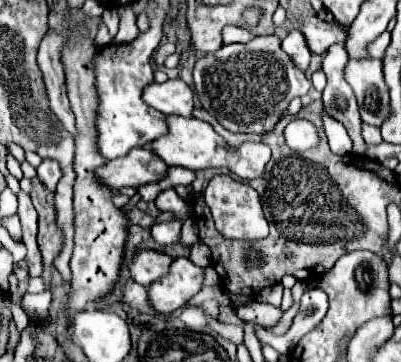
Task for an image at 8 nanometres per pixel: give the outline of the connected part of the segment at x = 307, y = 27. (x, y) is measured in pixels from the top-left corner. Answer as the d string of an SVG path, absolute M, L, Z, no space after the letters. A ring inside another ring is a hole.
M318 16L302 18L300 32L306 38L306 44L312 54L324 54L332 44L342 42L346 38L346 28L334 22L324 22Z

